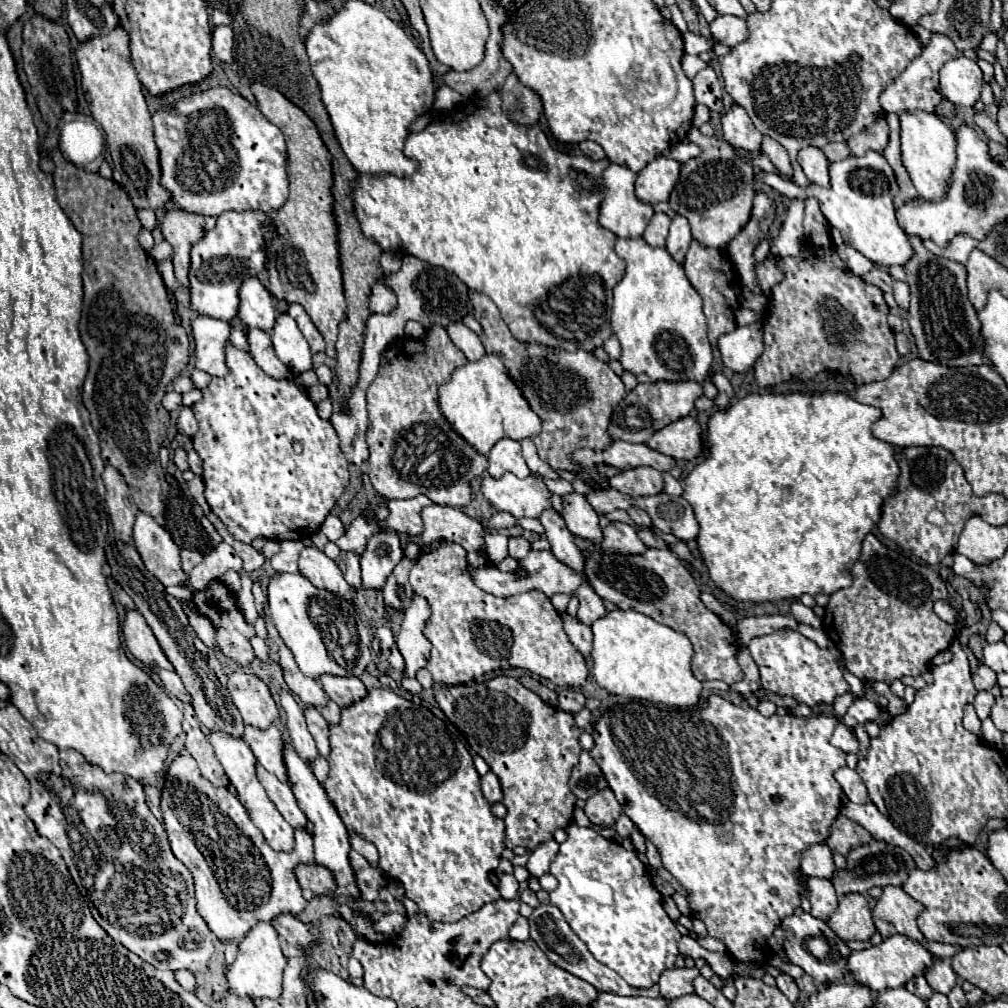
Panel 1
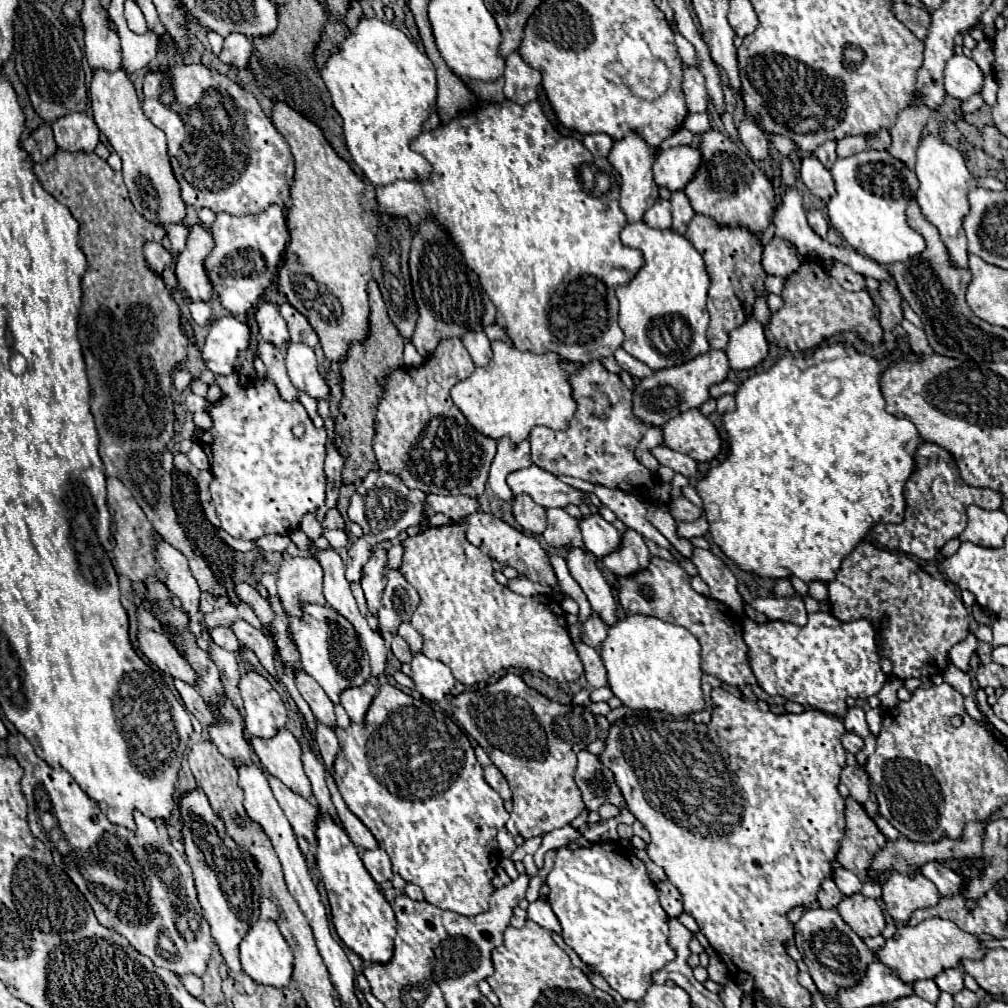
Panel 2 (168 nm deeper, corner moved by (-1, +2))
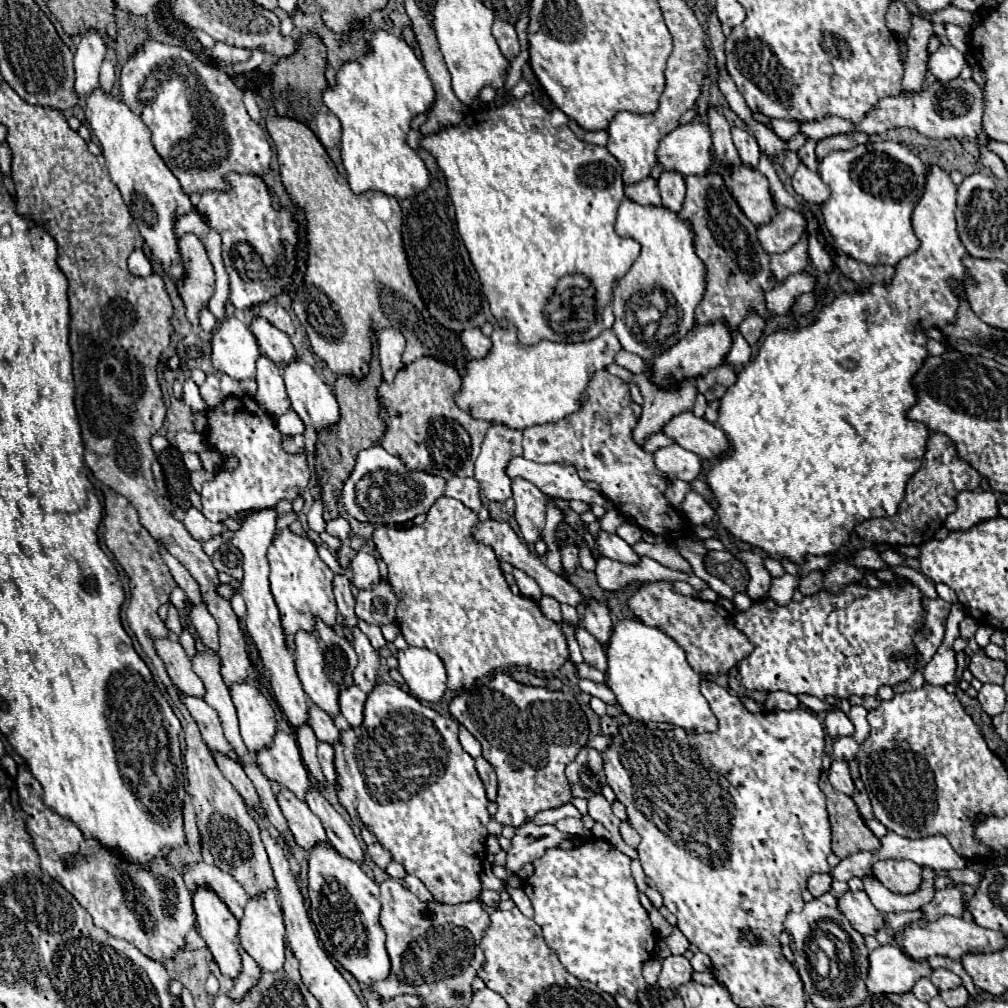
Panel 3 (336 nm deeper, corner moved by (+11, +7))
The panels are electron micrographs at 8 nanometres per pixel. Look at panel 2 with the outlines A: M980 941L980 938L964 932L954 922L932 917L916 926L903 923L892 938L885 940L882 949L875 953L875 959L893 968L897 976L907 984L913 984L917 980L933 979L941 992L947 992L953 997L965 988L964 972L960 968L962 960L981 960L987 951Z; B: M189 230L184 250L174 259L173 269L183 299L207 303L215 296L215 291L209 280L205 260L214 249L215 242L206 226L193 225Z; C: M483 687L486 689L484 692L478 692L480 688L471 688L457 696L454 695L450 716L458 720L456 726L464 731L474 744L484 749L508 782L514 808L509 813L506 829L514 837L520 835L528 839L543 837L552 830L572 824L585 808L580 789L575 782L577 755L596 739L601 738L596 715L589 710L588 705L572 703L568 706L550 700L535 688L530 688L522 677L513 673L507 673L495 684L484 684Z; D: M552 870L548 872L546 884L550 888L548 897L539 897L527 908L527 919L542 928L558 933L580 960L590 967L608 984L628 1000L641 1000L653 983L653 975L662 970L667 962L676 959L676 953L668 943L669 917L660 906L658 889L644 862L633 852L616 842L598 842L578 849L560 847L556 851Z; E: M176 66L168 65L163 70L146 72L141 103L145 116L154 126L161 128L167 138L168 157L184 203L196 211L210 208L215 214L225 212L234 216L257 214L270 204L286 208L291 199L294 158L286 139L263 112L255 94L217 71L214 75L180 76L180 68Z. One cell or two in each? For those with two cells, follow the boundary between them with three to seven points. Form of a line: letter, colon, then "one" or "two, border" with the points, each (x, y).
A: two, border (959, 968), (946, 968), (932, 978)
B: one
C: one
D: two, border (545, 898), (559, 923), (560, 934)
E: one

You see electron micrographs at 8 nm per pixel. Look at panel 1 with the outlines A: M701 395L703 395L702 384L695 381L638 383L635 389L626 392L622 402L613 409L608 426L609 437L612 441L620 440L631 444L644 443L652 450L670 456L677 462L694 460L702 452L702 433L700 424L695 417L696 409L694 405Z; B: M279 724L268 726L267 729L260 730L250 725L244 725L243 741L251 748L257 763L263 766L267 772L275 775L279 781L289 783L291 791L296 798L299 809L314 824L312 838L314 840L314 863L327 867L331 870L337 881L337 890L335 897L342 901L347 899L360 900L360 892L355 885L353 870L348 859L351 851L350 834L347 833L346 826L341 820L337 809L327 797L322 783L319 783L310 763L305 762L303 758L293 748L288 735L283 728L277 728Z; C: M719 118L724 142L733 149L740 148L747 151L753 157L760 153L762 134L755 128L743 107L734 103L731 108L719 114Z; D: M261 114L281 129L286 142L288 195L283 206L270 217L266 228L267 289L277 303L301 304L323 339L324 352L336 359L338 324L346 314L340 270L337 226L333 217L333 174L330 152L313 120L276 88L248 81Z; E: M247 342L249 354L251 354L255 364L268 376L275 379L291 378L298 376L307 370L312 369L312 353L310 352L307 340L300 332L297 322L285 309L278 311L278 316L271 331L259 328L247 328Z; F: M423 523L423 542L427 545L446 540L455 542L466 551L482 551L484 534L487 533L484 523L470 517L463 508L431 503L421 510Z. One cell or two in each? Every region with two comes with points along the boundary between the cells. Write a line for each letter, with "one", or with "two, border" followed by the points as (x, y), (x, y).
A: two, border (694, 414), (679, 417), (667, 423), (661, 429), (657, 429), (643, 442)
B: two, border (285, 734), (282, 738), (282, 757), (288, 782)
C: one
D: one
E: two, border (270, 331), (271, 345), (276, 357), (291, 375)
F: one

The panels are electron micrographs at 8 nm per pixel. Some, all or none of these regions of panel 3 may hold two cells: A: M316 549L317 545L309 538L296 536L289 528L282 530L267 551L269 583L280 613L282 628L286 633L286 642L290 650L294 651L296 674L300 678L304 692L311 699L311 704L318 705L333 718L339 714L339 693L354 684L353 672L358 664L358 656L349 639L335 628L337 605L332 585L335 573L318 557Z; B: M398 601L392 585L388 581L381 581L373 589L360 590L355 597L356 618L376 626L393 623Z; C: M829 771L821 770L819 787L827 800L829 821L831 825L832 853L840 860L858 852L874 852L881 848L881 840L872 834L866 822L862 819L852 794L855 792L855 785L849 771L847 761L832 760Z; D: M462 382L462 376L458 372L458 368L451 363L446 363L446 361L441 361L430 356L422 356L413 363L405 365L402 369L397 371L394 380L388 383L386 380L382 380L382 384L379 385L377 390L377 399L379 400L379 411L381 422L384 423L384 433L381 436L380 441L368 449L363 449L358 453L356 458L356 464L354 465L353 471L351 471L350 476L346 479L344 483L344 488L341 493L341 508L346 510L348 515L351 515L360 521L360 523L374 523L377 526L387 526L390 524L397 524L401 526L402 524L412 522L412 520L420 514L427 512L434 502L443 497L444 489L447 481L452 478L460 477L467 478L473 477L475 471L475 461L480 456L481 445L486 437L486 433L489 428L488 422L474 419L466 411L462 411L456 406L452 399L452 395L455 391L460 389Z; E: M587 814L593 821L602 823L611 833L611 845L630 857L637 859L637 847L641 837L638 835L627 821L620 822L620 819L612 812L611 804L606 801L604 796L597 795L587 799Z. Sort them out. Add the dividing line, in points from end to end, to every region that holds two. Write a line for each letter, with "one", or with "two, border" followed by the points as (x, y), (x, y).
A: two, border (334, 627), (317, 617), (310, 630), (299, 629), (294, 634), (294, 650)
B: one
C: two, border (827, 771), (827, 780), (837, 790), (850, 796)
D: two, border (377, 444), (390, 452), (410, 470), (422, 470), (425, 473), (435, 474), (446, 482)
E: two, border (621, 822), (619, 834), (629, 845), (636, 848)

